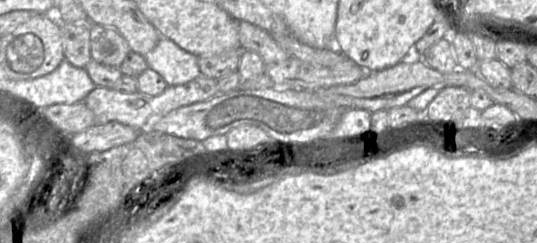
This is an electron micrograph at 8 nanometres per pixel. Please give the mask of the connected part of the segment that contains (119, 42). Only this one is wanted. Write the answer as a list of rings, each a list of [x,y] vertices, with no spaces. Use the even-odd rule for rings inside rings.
[[[90,24],[90,54],[93,60],[120,67],[129,52],[128,42],[113,27]]]

